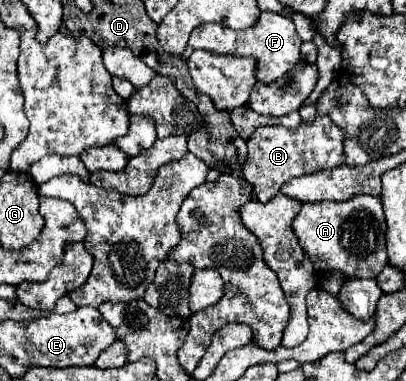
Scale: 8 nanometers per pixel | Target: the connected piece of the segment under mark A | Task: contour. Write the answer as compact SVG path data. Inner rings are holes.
M357 195L349 201L303 204L291 227L315 271L335 269L343 271L347 277L377 277L379 271L389 263L385 247L385 215L377 197Z

